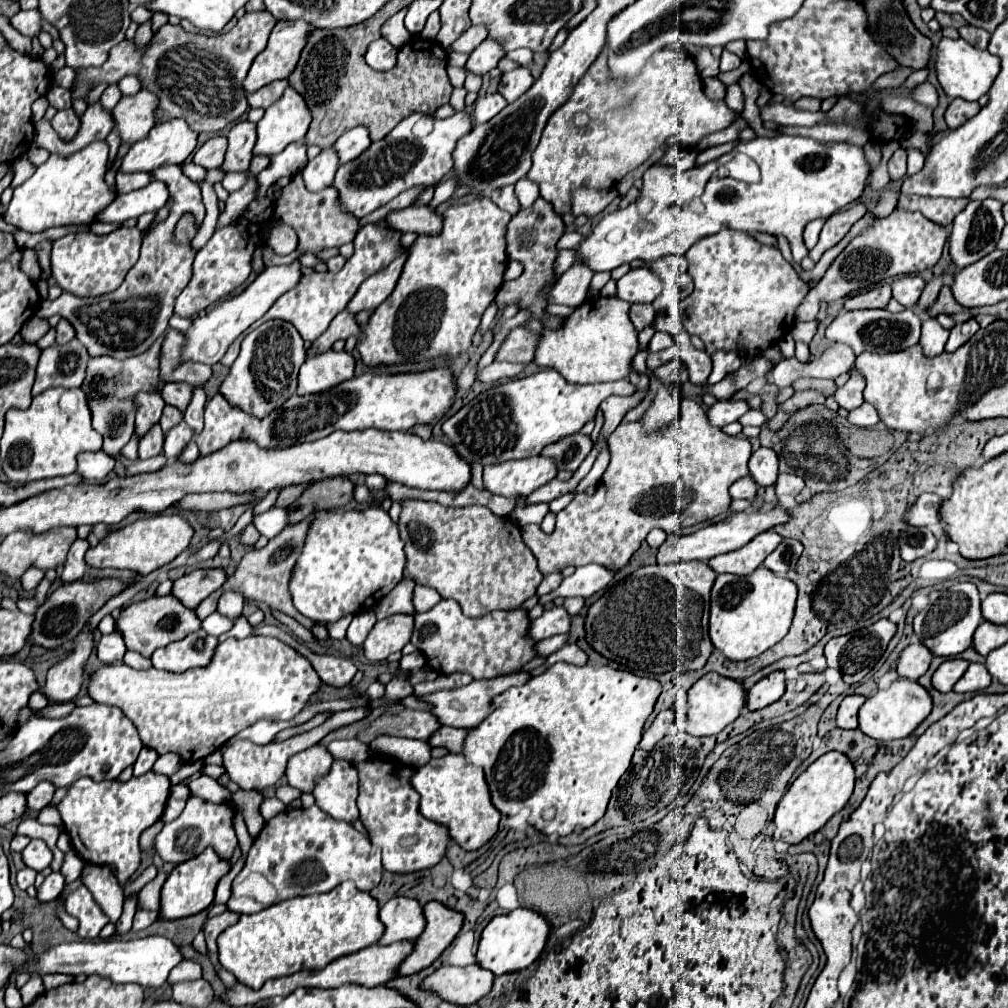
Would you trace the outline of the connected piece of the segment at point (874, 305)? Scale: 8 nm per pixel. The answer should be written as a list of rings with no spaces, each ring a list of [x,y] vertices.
[[[880,284],[876,288],[867,291],[867,293],[849,297],[845,301],[843,309],[845,311],[855,311],[855,309],[883,309],[889,299],[891,299],[891,287],[889,287],[889,284]]]

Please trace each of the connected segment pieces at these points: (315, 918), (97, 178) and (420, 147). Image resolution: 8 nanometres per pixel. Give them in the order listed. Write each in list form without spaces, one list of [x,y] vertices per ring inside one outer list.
[[[345,881],[329,893],[293,897],[271,905],[255,915],[241,915],[219,939],[219,963],[231,971],[239,983],[259,989],[267,979],[293,975],[301,969],[323,969],[337,957],[357,953],[373,945],[383,931],[377,901]]]
[[[107,141],[91,143],[83,151],[77,151],[69,157],[51,153],[49,159],[37,167],[33,177],[15,189],[5,213],[5,223],[27,233],[41,233],[51,227],[91,225],[97,215],[115,199],[115,193],[103,179],[107,171],[107,157]]]
[[[459,111],[449,119],[435,119],[433,131],[429,135],[415,137],[411,129],[417,119],[417,113],[405,117],[403,123],[397,123],[387,137],[371,143],[371,147],[357,159],[343,163],[337,169],[331,187],[337,191],[339,203],[345,213],[361,219],[415,185],[437,185],[453,169],[451,153],[457,139],[471,131],[471,119],[463,111]]]

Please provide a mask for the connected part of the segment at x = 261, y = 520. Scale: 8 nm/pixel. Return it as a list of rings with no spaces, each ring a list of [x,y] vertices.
[[[269,509],[269,511],[261,513],[261,515],[257,515],[253,519],[253,525],[261,535],[271,539],[271,537],[279,535],[279,531],[283,531],[287,527],[285,517],[287,517],[287,509]]]

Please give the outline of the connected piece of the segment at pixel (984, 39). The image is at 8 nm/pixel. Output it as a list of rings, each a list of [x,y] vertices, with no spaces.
[[[973,25],[961,27],[961,29],[959,29],[959,35],[961,35],[967,43],[971,43],[971,45],[975,45],[975,47],[979,47],[979,49],[987,49],[989,39],[991,39],[991,33],[983,31],[983,29],[979,29],[979,27],[973,27]]]

